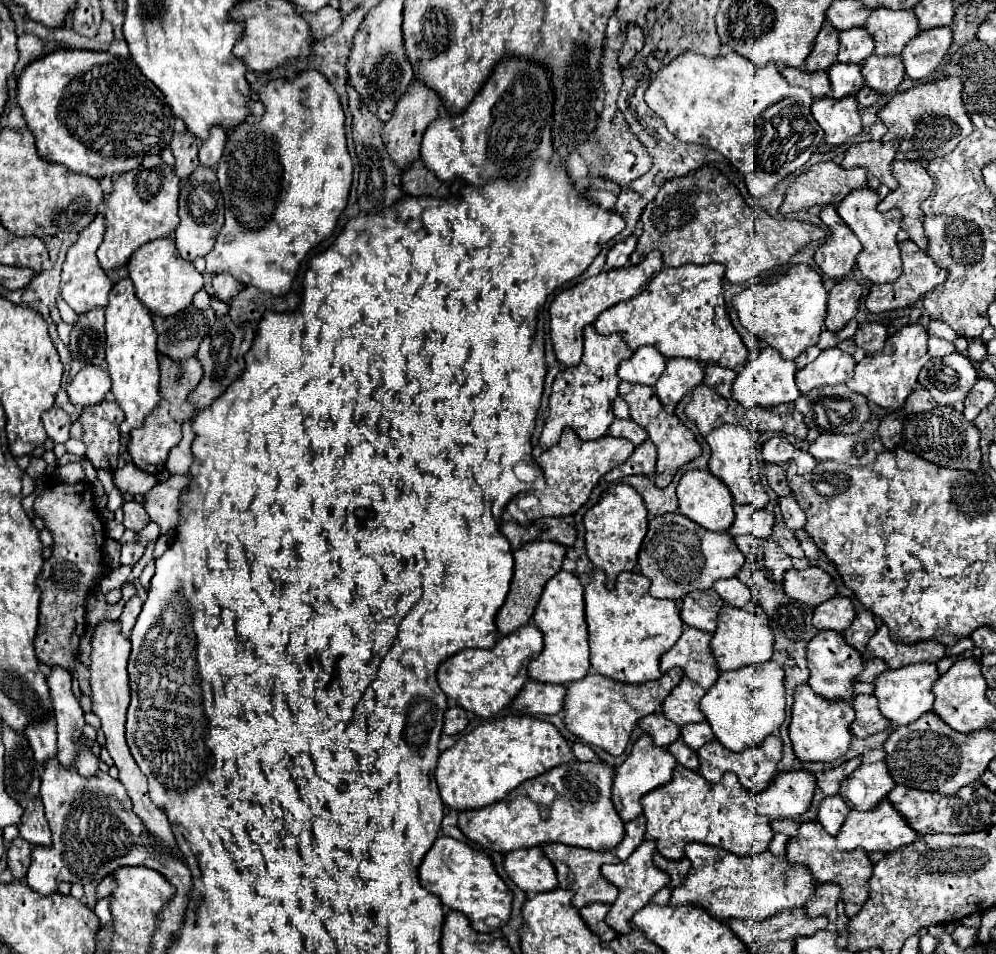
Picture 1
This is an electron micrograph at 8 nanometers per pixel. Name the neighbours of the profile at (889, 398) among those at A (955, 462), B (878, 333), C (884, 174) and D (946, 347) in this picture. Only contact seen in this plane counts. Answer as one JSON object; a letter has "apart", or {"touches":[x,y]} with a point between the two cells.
{"A":{"touches":[904,402]},"B":{"touches":[881,349]},"C":"apart","D":{"touches":[927,345]}}

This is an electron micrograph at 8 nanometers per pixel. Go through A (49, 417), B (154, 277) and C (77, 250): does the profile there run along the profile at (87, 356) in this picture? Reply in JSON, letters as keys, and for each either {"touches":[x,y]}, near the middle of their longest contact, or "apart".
{"A":"apart","B":"apart","C":{"touches":[92,309]}}

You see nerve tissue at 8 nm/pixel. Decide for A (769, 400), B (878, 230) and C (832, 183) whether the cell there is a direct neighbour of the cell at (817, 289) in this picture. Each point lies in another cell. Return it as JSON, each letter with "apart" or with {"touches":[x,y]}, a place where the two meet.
{"A":{"touches":[780,354]},"B":"apart","C":"apart"}

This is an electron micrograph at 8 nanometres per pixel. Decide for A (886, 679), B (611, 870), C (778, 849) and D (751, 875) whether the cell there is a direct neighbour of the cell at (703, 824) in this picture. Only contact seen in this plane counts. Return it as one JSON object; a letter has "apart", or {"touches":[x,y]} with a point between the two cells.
{"A":"apart","B":{"touches":[654,841]},"C":{"touches":[770,840]},"D":{"touches":[710,845]}}

